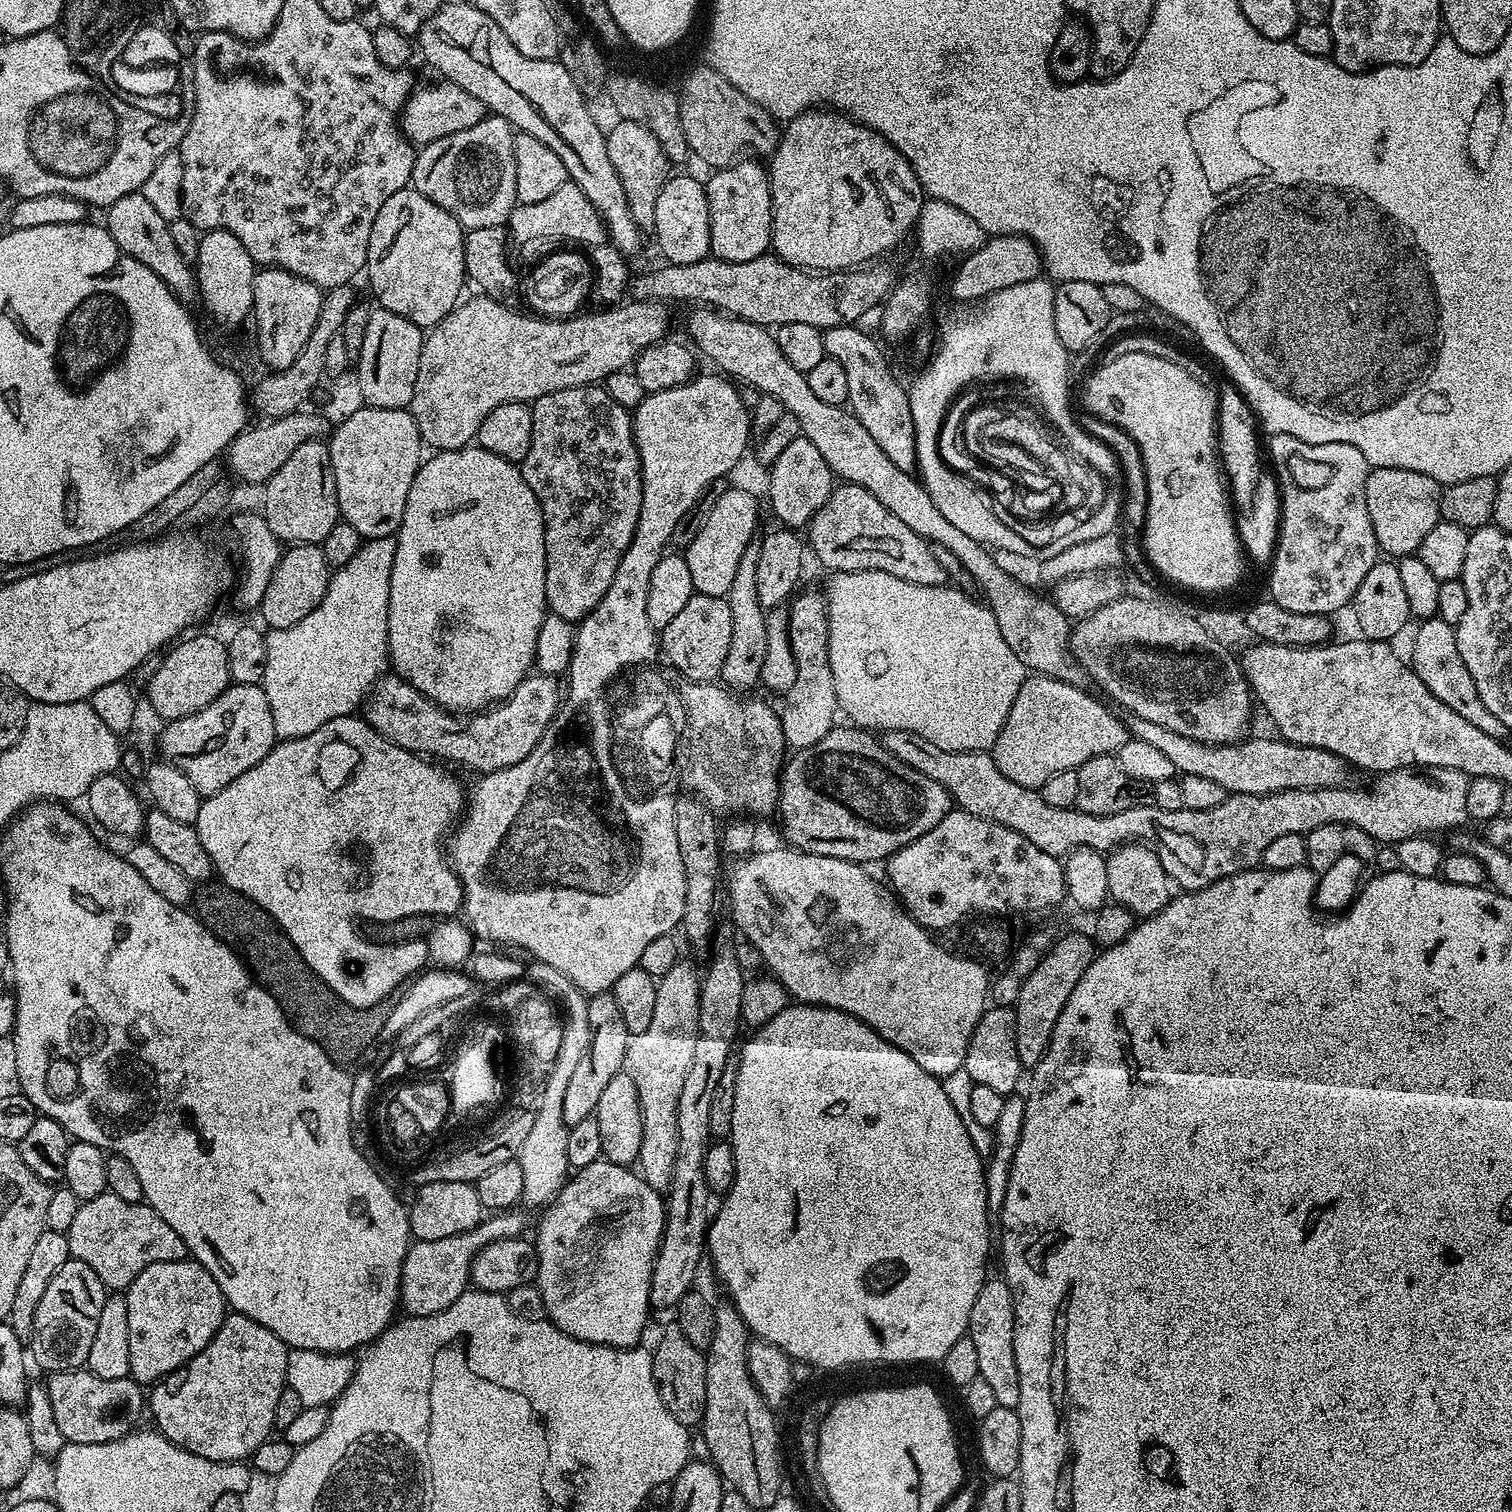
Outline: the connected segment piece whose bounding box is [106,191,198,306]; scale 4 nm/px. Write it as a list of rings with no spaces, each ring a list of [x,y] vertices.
[[[143,191],[131,192],[126,194],[126,198],[118,198],[118,202],[114,202],[106,210],[106,216],[108,216],[106,227],[110,238],[118,242],[118,246],[127,256],[138,258],[142,266],[148,266],[154,274],[158,274],[158,278],[166,282],[168,289],[175,292],[176,297],[185,306],[191,305],[192,299],[194,301],[197,299],[198,289],[193,265],[184,260],[182,254],[178,254],[170,238],[169,221],[164,220],[162,214],[158,214],[158,210],[150,206],[150,202],[146,202]]]

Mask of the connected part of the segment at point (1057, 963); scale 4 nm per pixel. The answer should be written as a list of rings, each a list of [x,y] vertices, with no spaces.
[[[1072,932],[1069,936],[1062,937],[1057,944],[1055,941],[1044,953],[1040,964],[1034,966],[1025,980],[1021,980],[1014,1011],[1018,1058],[1025,1069],[1035,1068],[1042,1054],[1046,1054],[1050,1038],[1054,1034],[1054,1026],[1058,1022],[1058,1014],[1062,1014],[1062,1006],[1066,1006],[1066,998],[1070,998],[1074,986],[1078,986],[1078,978],[1086,974],[1097,955],[1098,948],[1091,935],[1083,936],[1080,932]]]

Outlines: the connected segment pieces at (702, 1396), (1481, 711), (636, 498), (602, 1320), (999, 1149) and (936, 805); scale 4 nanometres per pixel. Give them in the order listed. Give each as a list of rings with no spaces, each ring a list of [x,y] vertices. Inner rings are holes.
[[[669,1326],[660,1336],[656,1348],[651,1349],[652,1369],[654,1370],[654,1382],[658,1386],[658,1394],[674,1414],[678,1422],[689,1426],[699,1425],[706,1414],[706,1366],[708,1365],[705,1353],[695,1348],[682,1334],[682,1330],[675,1326]]]
[[[1424,618],[1419,621],[1417,638],[1410,659],[1410,666],[1422,678],[1426,690],[1438,698],[1438,702],[1446,702],[1454,714],[1466,718],[1473,726],[1478,726],[1482,734],[1490,734],[1494,739],[1503,741],[1504,735],[1509,735],[1510,730],[1490,710],[1486,710],[1482,698],[1478,695],[1478,686],[1474,686],[1474,678],[1470,678],[1470,670],[1466,670],[1466,662],[1462,662],[1462,654],[1458,654],[1455,627],[1439,618]]]
[[[585,386],[583,388],[567,388],[554,394],[546,394],[542,398],[531,401],[532,437],[530,450],[526,450],[526,458],[519,461],[518,467],[522,478],[526,478],[526,486],[534,490],[534,498],[538,498],[540,509],[544,515],[544,541],[546,542],[546,602],[551,615],[579,622],[602,602],[606,590],[610,590],[610,582],[614,582],[614,570],[618,570],[618,562],[622,562],[622,554],[630,546],[636,533],[638,518],[642,510],[642,478],[640,477],[640,455],[636,449],[636,434],[632,431],[632,412],[618,406],[614,398],[602,386]]]
[[[603,1158],[590,1162],[590,1166],[579,1169],[567,1181],[564,1187],[556,1193],[554,1199],[543,1209],[544,1217],[536,1228],[534,1243],[536,1245],[536,1257],[538,1258],[538,1270],[536,1271],[535,1285],[540,1289],[542,1302],[546,1302],[548,1320],[558,1330],[578,1338],[582,1342],[601,1344],[611,1348],[634,1348],[641,1343],[640,1327],[647,1322],[648,1316],[644,1313],[646,1309],[646,1289],[652,1280],[652,1263],[656,1260],[656,1254],[660,1251],[660,1239],[664,1233],[664,1213],[666,1211],[666,1200],[661,1189],[650,1186],[639,1171],[622,1164],[612,1164]]]
[[[963,1067],[956,1070],[954,1072],[954,1074],[950,1074],[949,1076],[943,1077],[942,1083],[944,1085],[944,1089],[946,1090],[946,1098],[950,1098],[951,1104],[954,1105],[954,1110],[958,1110],[958,1114],[962,1114],[962,1118],[964,1120],[966,1120],[966,1130],[970,1130],[970,1142],[974,1142],[974,1150],[978,1150],[978,1154],[980,1156],[983,1156],[985,1158],[990,1157],[990,1159],[987,1161],[986,1171],[985,1171],[985,1174],[984,1174],[984,1177],[986,1178],[986,1190],[988,1191],[988,1210],[989,1210],[989,1213],[992,1213],[992,1214],[999,1213],[1000,1207],[1002,1206],[1002,1202],[1004,1201],[1004,1195],[1006,1194],[1006,1184],[1008,1182],[1008,1171],[1010,1170],[1010,1168],[1012,1166],[1012,1159],[1014,1158],[1014,1152],[1016,1150],[1016,1147],[1018,1146],[1018,1138],[1022,1138],[1022,1122],[1024,1121],[1024,1101],[1025,1101],[1025,1097],[1023,1095],[1020,1096],[1020,1094],[1013,1094],[1013,1095],[1007,1097],[1007,1099],[1005,1099],[1004,1105],[1002,1106],[1002,1115],[1001,1115],[1001,1117],[998,1118],[998,1122],[996,1123],[996,1127],[995,1127],[994,1132],[993,1132],[993,1129],[987,1128],[986,1126],[982,1126],[982,1125],[979,1124],[979,1122],[974,1122],[972,1120],[972,1111],[970,1110],[970,1090],[972,1089],[973,1082],[972,1082],[972,1079],[970,1078],[970,1074],[966,1074],[966,1070]],[[992,1135],[996,1135],[996,1149],[994,1149],[993,1152],[992,1152]]]
[[[837,726],[822,742],[787,757],[780,777],[778,817],[791,847],[868,866],[871,860],[887,861],[926,830],[934,830],[954,805],[934,778],[898,762],[871,731],[847,727]]]

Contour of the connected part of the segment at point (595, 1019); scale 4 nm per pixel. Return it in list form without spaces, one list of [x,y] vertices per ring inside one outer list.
[[[611,991],[600,992],[597,996],[587,997],[588,1009],[584,1016],[588,1019],[588,1028],[592,1037],[588,1040],[588,1060],[581,1064],[572,1064],[570,1082],[566,1082],[565,1097],[562,1098],[562,1118],[568,1126],[578,1122],[586,1122],[586,1118],[595,1116],[598,1098],[602,1098],[606,1086],[619,1072],[624,1071],[626,1046],[630,1034],[626,1030],[626,1021],[622,1018],[622,1010],[618,1010],[618,1002]]]

